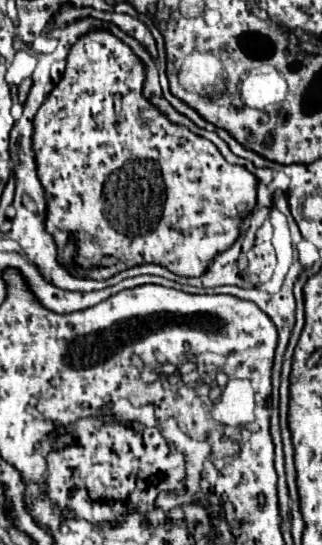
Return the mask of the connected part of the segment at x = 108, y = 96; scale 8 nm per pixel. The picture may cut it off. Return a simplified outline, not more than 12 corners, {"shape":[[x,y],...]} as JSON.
{"shape":[[104,30],[34,118],[76,276],[200,276],[256,178]]}

